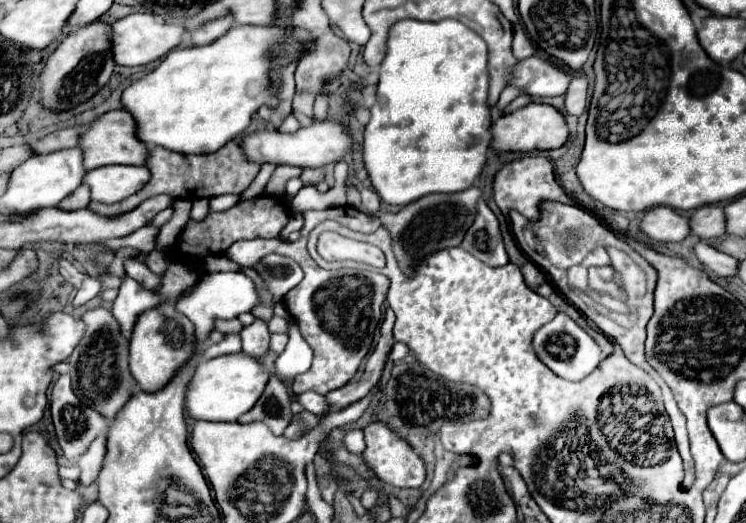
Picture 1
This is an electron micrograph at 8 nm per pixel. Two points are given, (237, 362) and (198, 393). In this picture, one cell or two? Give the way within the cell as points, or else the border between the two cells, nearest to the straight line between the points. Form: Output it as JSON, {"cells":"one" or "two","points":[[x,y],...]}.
{"cells":"one","points":[[217,376]]}

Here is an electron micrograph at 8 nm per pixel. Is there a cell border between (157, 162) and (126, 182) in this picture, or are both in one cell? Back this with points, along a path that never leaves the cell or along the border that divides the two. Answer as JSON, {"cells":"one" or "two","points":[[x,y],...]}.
{"cells":"two","points":[[91,200],[116,204],[118,201],[123,201],[130,197],[130,195],[134,195],[134,193],[143,189],[151,179],[151,171],[146,166]]}

